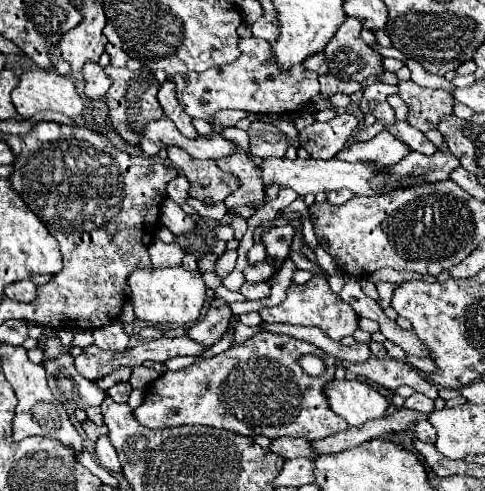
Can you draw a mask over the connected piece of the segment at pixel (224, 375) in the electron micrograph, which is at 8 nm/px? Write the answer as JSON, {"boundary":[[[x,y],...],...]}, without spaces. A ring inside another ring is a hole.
{"boundary":[[[256,332],[250,340],[246,340],[244,344],[230,348],[214,358],[202,358],[182,370],[176,372],[164,372],[160,378],[156,378],[150,386],[146,386],[146,398],[144,402],[134,410],[134,418],[152,430],[162,430],[162,428],[174,428],[174,426],[184,426],[184,424],[200,424],[200,426],[212,426],[212,428],[222,428],[234,434],[242,434],[242,436],[266,436],[266,438],[282,438],[282,436],[300,436],[306,440],[322,440],[330,434],[338,434],[342,430],[348,428],[348,424],[336,416],[330,408],[330,402],[326,400],[324,388],[328,382],[334,380],[334,370],[336,364],[342,364],[346,372],[352,372],[356,376],[368,376],[368,382],[384,386],[388,390],[396,390],[402,384],[412,386],[416,392],[428,396],[428,398],[436,398],[438,396],[438,388],[434,386],[434,382],[428,382],[416,368],[412,368],[408,362],[400,362],[400,360],[392,360],[392,358],[376,358],[370,356],[366,362],[346,362],[340,358],[334,358],[330,354],[318,354],[320,348],[316,348],[310,342],[302,342],[284,334],[270,334],[270,332]],[[306,352],[318,354],[324,362],[326,362],[326,372],[322,376],[308,376],[302,372],[302,368],[298,366],[298,358]]]}

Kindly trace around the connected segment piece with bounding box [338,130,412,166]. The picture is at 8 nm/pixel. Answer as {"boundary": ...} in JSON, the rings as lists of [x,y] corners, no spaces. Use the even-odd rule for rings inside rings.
{"boundary":[[[382,130],[372,140],[350,144],[338,154],[338,158],[348,160],[348,162],[372,160],[382,166],[392,166],[410,152],[412,152],[410,146],[406,146],[400,138],[394,138],[394,134],[388,134],[388,130]]]}

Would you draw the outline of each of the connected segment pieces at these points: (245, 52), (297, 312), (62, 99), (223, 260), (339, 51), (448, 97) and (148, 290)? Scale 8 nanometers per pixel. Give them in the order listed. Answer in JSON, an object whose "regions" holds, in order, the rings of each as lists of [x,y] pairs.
{"regions":[[[[240,38],[238,42],[242,56],[226,66],[216,66],[206,72],[190,72],[186,76],[174,76],[178,100],[184,110],[192,118],[202,118],[210,122],[220,110],[226,108],[240,108],[252,114],[296,114],[298,110],[306,108],[320,92],[318,74],[308,72],[304,66],[294,66],[292,70],[282,70],[276,64],[268,64],[270,58],[270,44],[260,38]]],[[[314,276],[314,280],[310,280],[302,286],[290,284],[286,300],[274,308],[262,308],[260,314],[262,314],[264,322],[318,326],[332,340],[342,340],[344,336],[352,336],[354,330],[358,328],[358,314],[354,312],[354,308],[350,304],[342,302],[342,298],[336,292],[332,292],[332,288],[328,286],[328,280],[322,276]]],[[[28,70],[20,76],[20,84],[12,90],[12,102],[24,120],[30,120],[36,112],[52,110],[70,118],[78,118],[84,110],[84,102],[72,80],[56,74],[54,70]]],[[[237,249],[227,250],[216,263],[216,275],[220,280],[225,279],[234,269],[238,253]]],[[[346,16],[334,38],[326,44],[324,54],[332,76],[340,80],[362,82],[368,76],[378,76],[384,72],[382,56],[364,44],[360,30],[362,22]]],[[[400,82],[398,94],[408,104],[408,122],[420,132],[428,132],[438,126],[446,114],[454,114],[454,96],[448,90],[422,88],[416,82]]],[[[182,266],[156,268],[156,270],[134,270],[128,278],[136,318],[152,324],[194,324],[206,302],[206,282],[200,270],[186,270]]]]}

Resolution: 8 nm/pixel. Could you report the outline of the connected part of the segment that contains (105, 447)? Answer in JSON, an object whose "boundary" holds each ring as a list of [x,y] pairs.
{"boundary":[[[102,436],[98,442],[96,442],[96,460],[110,472],[114,474],[120,474],[122,468],[120,468],[120,462],[118,462],[118,454],[114,450],[114,446],[110,444],[108,436]]]}

